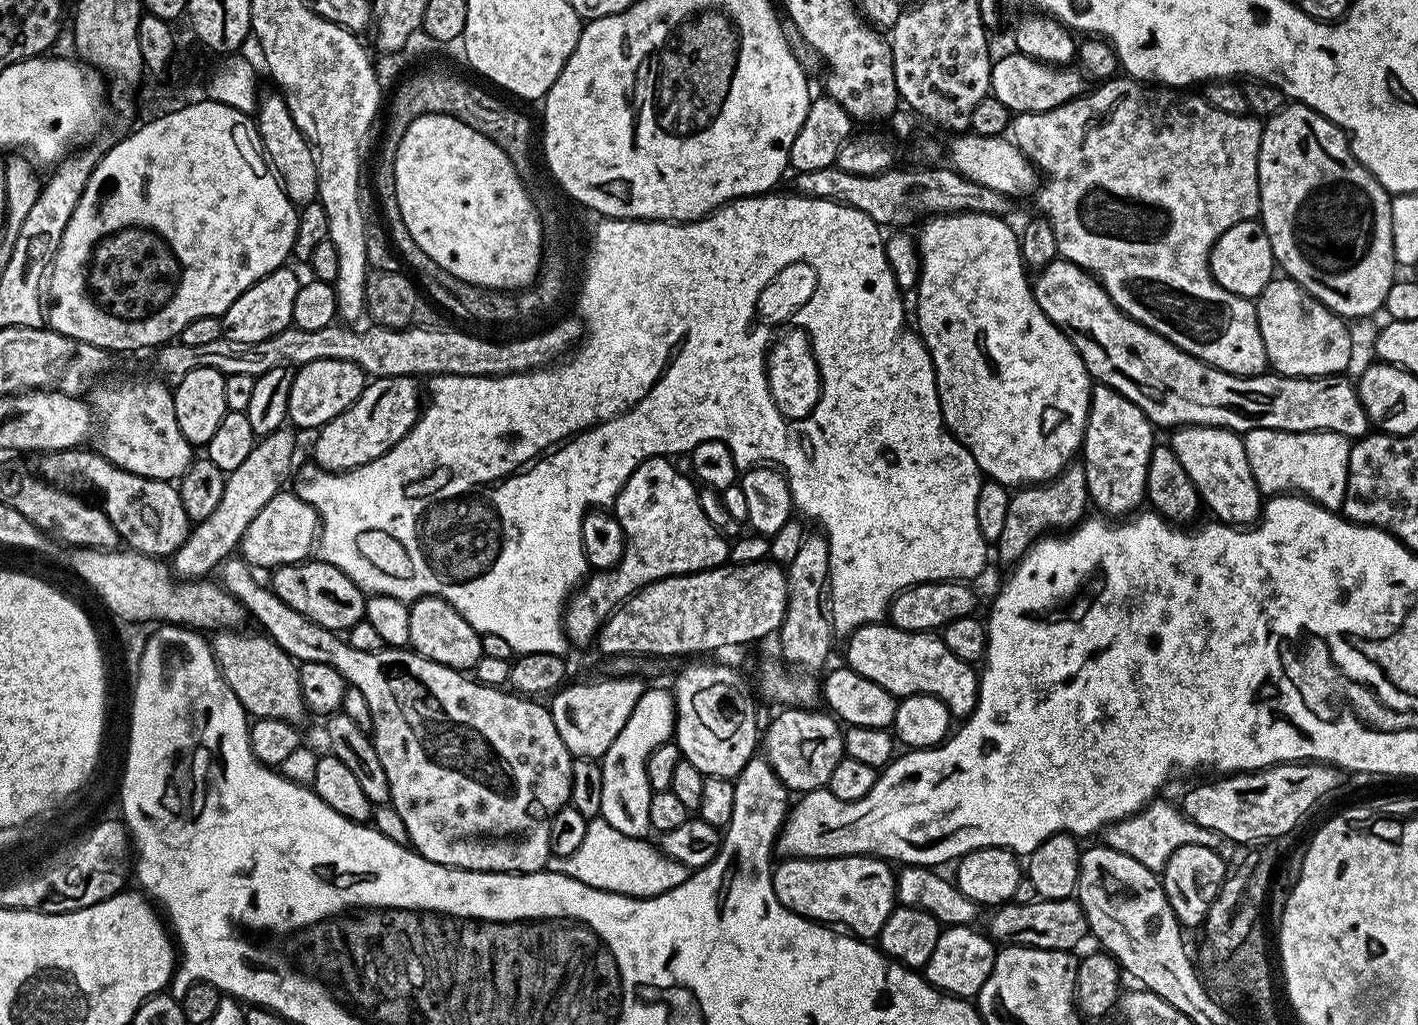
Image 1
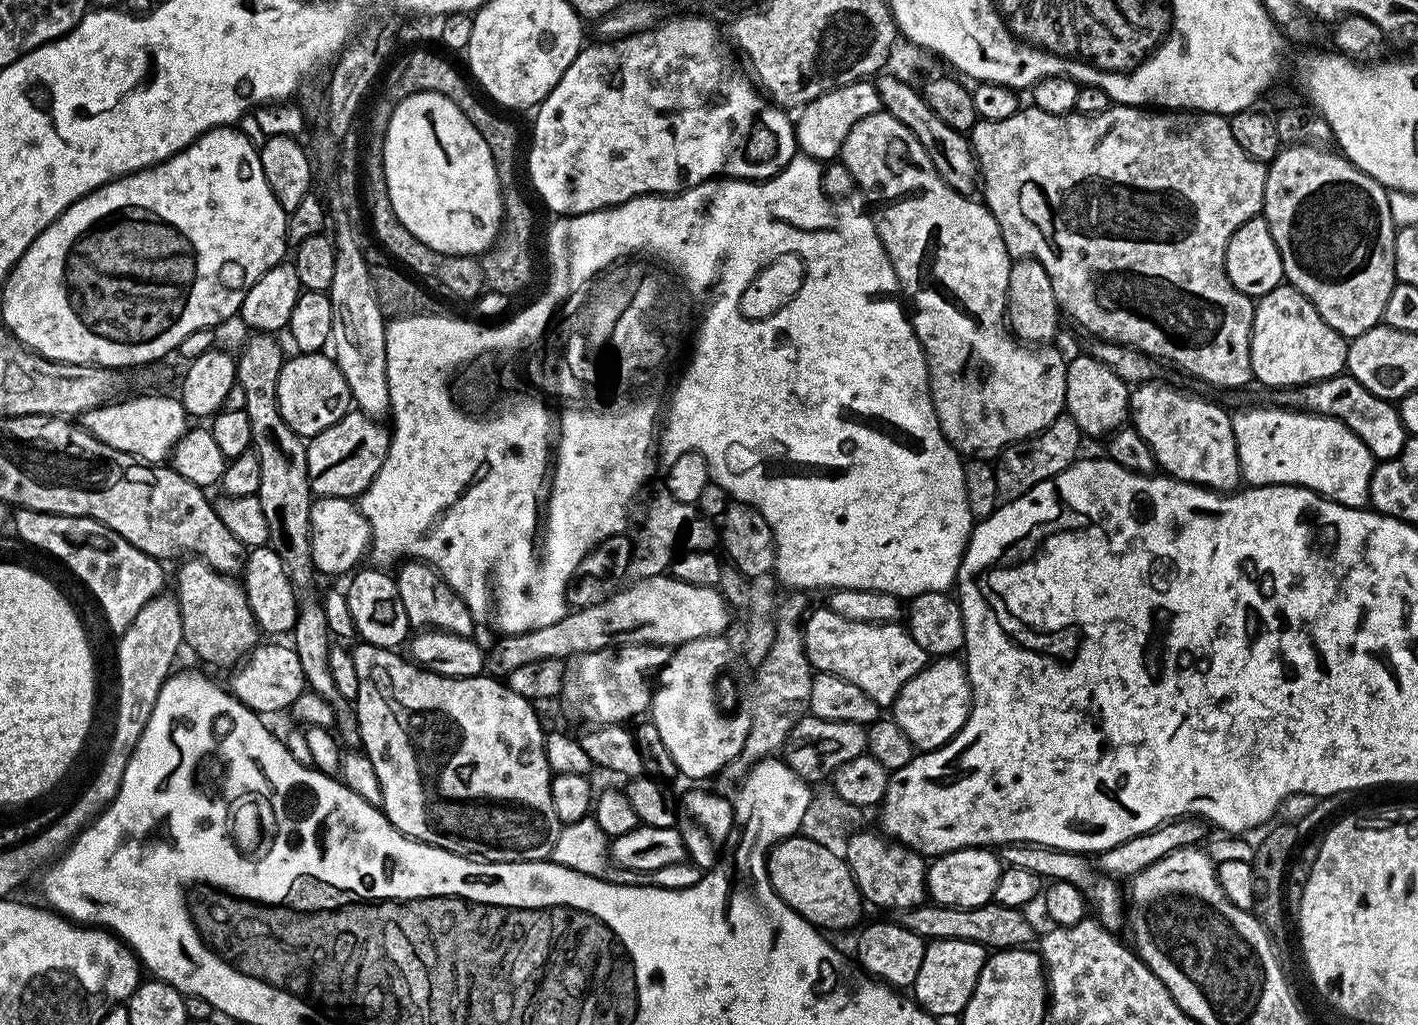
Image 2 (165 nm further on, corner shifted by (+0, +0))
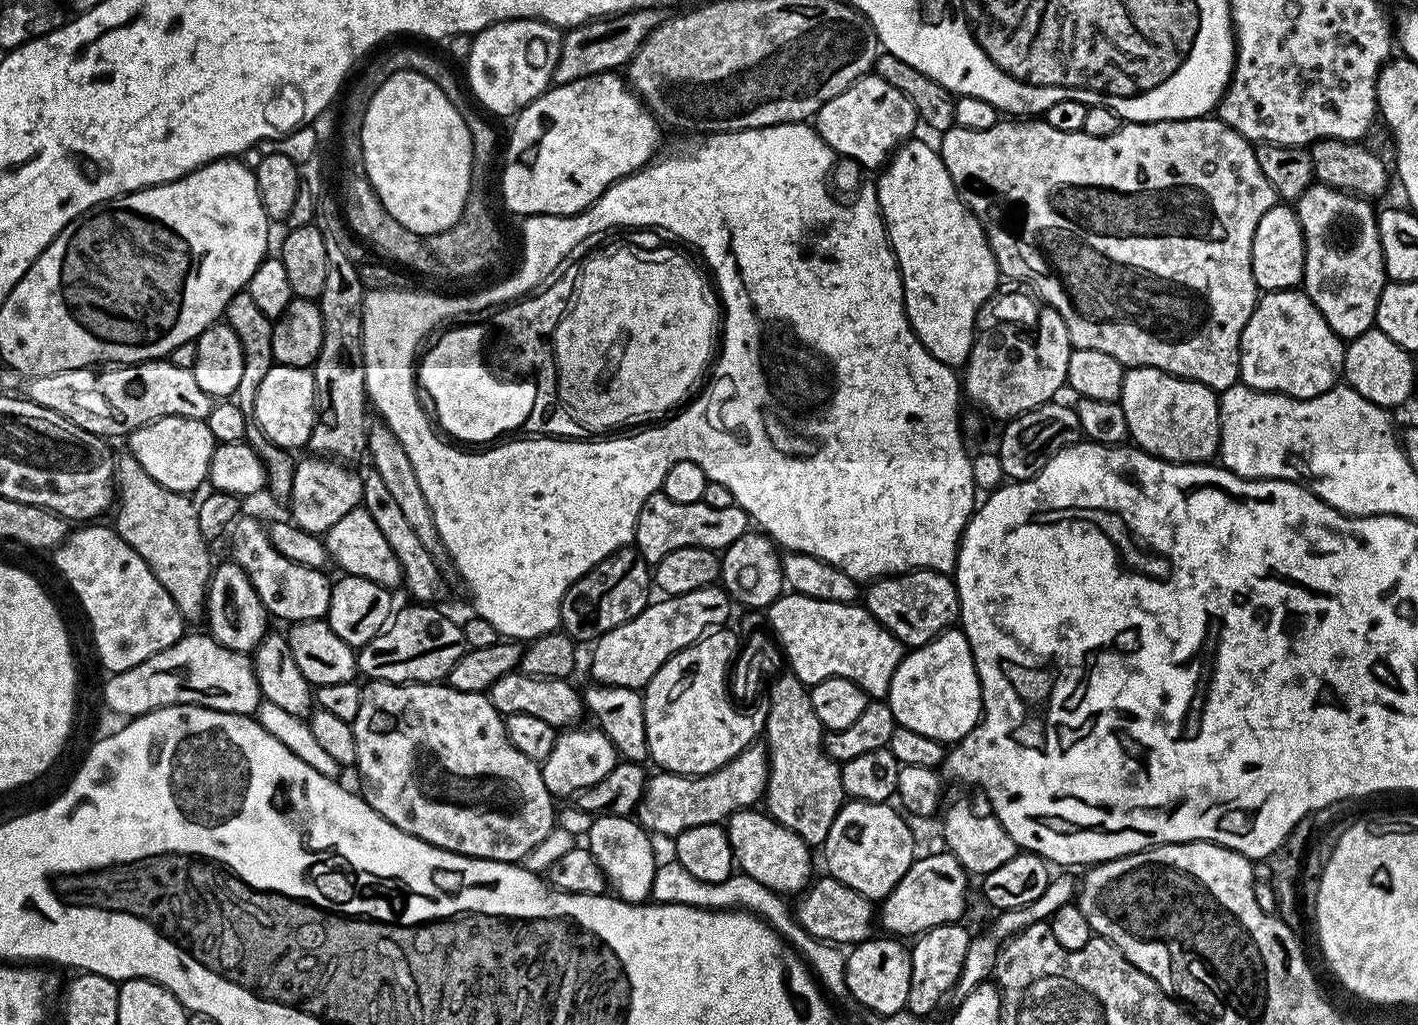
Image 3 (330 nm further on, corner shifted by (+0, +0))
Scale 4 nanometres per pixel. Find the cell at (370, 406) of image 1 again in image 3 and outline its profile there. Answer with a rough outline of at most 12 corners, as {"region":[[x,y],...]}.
{"region":[[296,460],[290,520],[323,534],[361,507],[359,471]]}

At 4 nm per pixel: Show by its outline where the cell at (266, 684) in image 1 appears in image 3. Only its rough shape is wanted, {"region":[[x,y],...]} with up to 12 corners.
{"region":[[116,461],[114,531],[185,621],[205,615],[214,559],[193,497]]}

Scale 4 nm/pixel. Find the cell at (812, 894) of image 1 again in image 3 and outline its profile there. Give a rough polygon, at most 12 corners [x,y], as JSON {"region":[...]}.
{"region":[[760,810],[726,821],[733,861],[772,892],[799,894],[813,849]]}

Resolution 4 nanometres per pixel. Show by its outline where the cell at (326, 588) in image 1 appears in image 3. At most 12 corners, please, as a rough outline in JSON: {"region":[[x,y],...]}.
{"region":[[233,562],[212,569],[207,631],[255,653],[270,615]]}

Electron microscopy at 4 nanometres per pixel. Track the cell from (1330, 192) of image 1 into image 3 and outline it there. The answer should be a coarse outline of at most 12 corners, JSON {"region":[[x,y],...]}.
{"region":[[1314,182],[1295,201],[1303,291],[1349,341],[1386,283],[1377,209]]}

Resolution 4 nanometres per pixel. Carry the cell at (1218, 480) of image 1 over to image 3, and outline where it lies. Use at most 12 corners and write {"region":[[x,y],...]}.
{"region":[[1128,368],[1118,403],[1135,447],[1217,459],[1220,401],[1202,382]]}

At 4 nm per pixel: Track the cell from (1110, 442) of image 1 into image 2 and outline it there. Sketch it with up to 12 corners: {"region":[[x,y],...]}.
{"region":[[1095,354],[1071,357],[1066,412],[1085,437],[1125,427],[1130,388]]}

